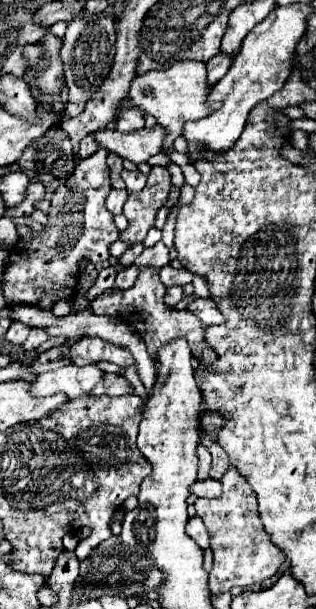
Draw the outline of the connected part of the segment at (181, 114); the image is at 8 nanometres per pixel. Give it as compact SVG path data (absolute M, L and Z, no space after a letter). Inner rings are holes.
M183 60L183 62L169 66L167 70L151 70L151 72L145 72L145 74L139 74L133 78L131 100L137 108L155 116L157 124L167 130L163 145L167 152L174 151L173 140L177 136L181 136L183 124L187 120L201 120L201 118L209 116L209 112L211 112L209 104L207 104L209 86L205 84L205 72L207 72L205 64L193 62L193 60Z

